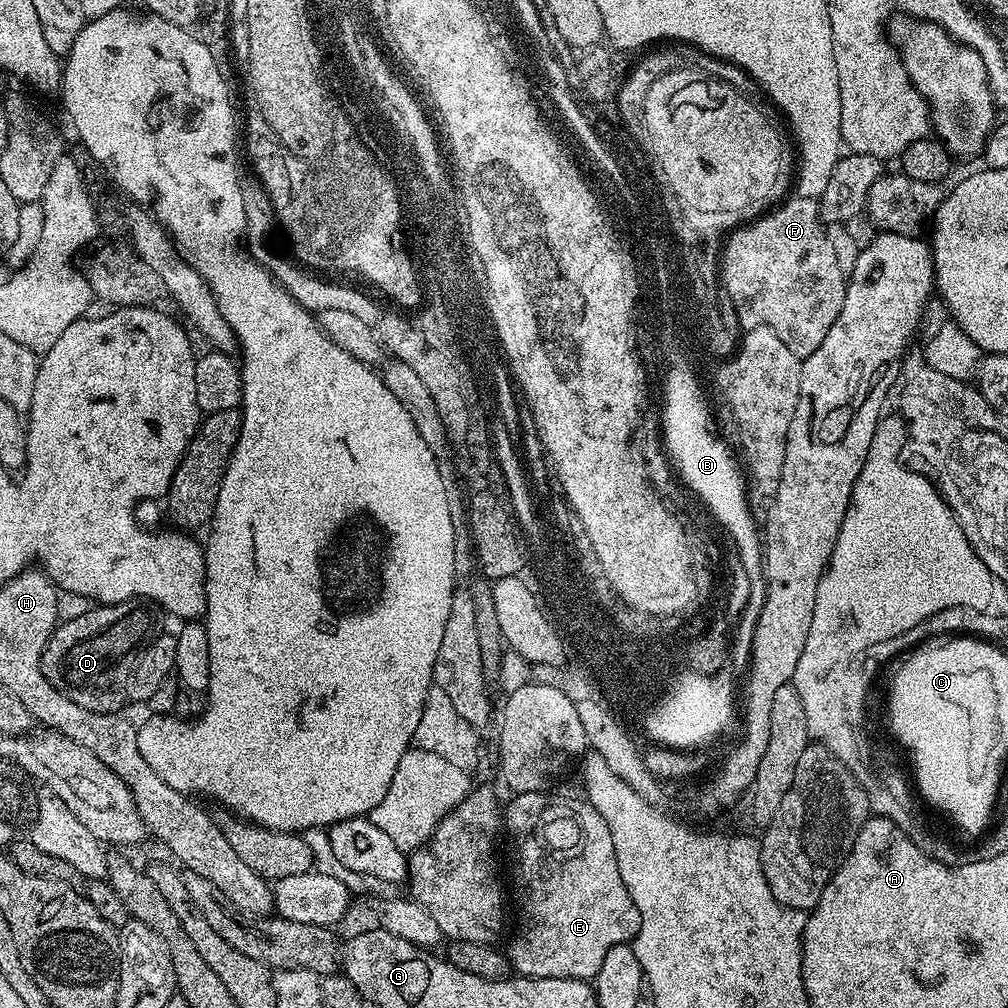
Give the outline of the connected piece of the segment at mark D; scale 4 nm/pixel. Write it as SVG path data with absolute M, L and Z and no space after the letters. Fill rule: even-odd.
M132 600L92 606L89 612L57 624L40 656L44 677L70 702L86 710L119 713L126 704L126 678L132 669L128 657L141 647L148 632L148 612L143 606ZM123 656L128 657L120 660Z

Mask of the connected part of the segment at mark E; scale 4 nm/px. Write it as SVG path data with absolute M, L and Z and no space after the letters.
M547 791L543 792L518 792L511 798L512 801L505 803L502 808L502 828L508 836L512 839L512 884L516 887L516 900L520 903L520 925L516 928L516 937L509 942L508 948L506 947L506 955L511 964L519 975L533 976L534 978L574 978L575 980L591 981L598 974L598 970L602 970L602 961L606 959L606 953L614 950L614 946L619 944L626 944L635 941L638 930L640 929L640 915L638 914L638 906L634 906L634 898L630 898L630 890L626 890L626 882L622 882L622 878L618 874L618 858L614 854L614 838L610 838L610 826L606 826L606 822L602 818L602 814L598 814L598 810L594 810L591 804L580 800L567 800L564 796L548 796Z

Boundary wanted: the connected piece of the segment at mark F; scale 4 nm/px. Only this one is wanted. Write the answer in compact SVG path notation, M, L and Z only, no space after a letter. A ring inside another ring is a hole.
M797 195L791 199L785 199L767 214L737 227L723 241L719 275L722 277L723 291L728 291L728 300L740 319L741 329L767 326L778 334L778 338L782 338L782 342L786 342L786 346L790 346L794 355L803 358L814 354L814 350L822 346L822 338L826 338L838 314L842 314L842 302L846 298L846 274L838 266L834 246L830 246L826 225L820 218L819 203Z

